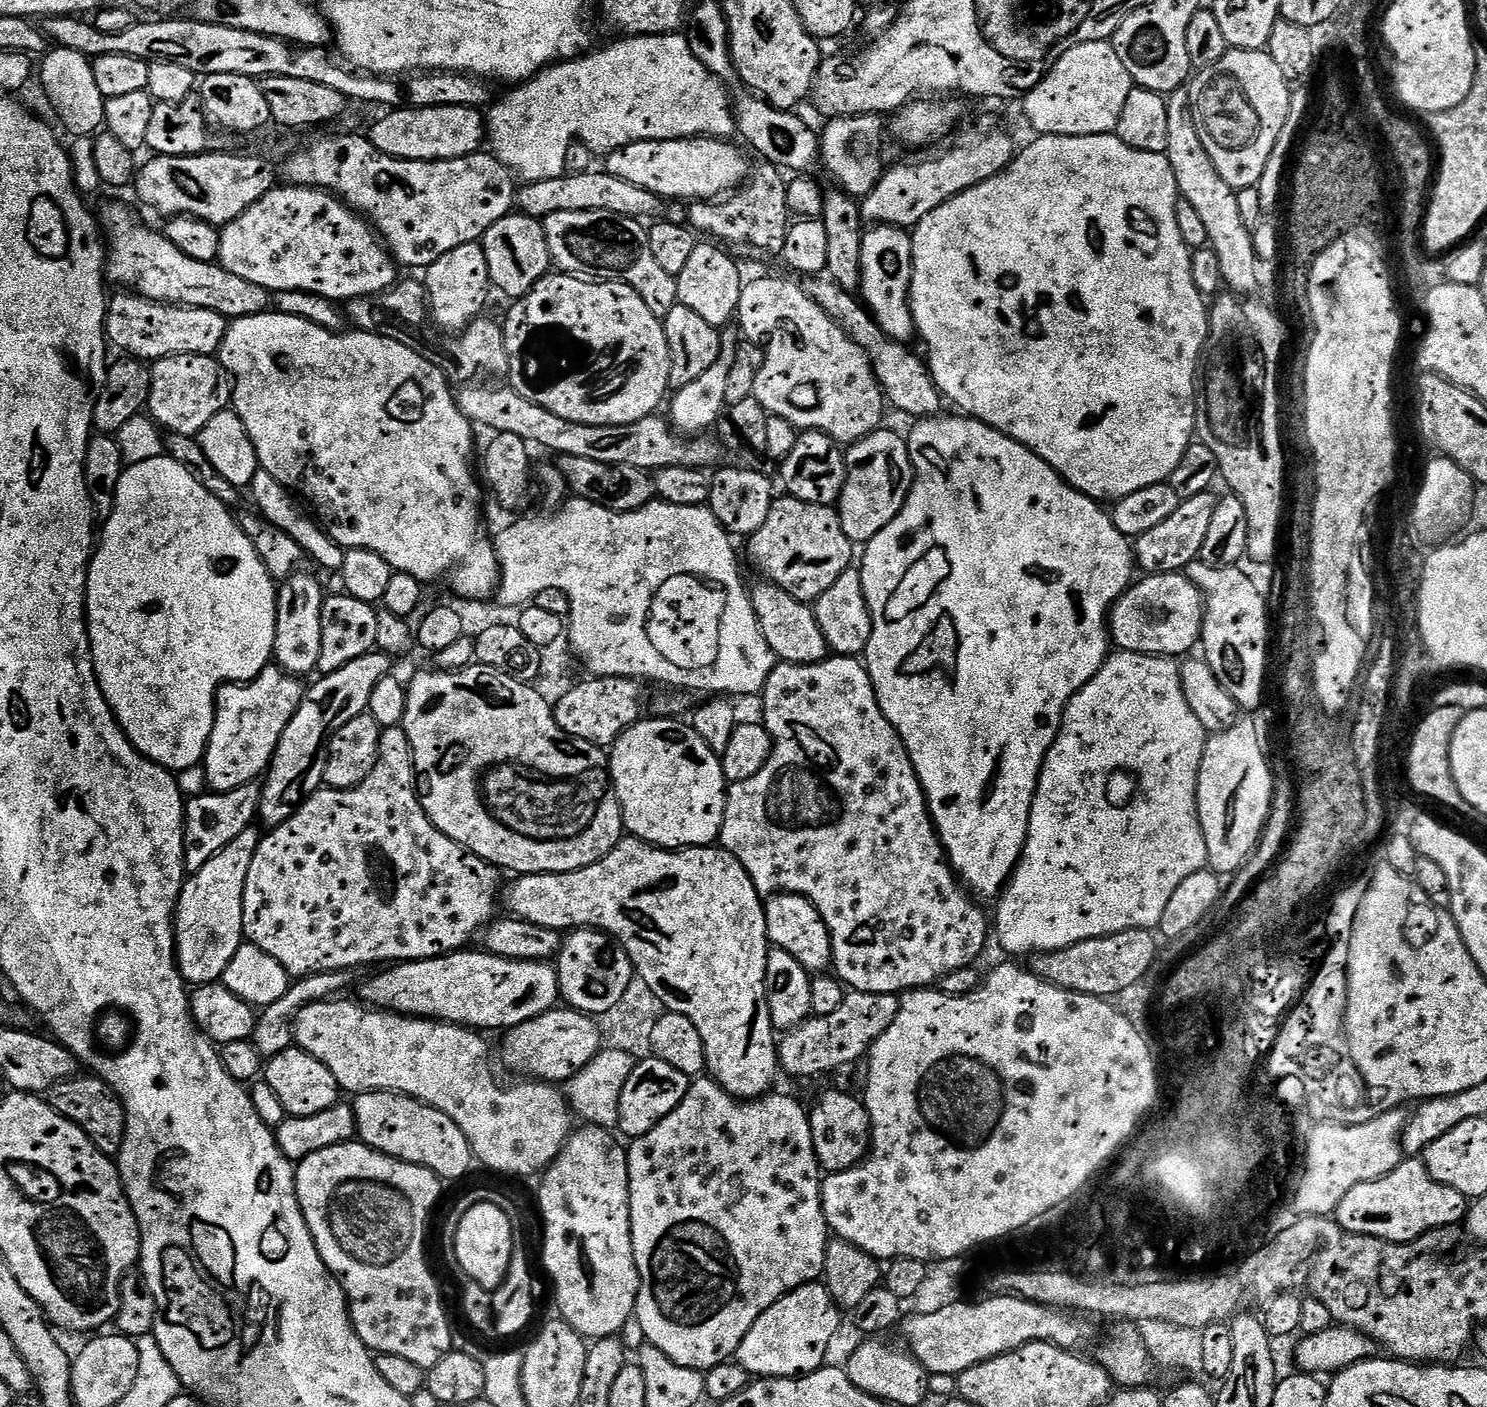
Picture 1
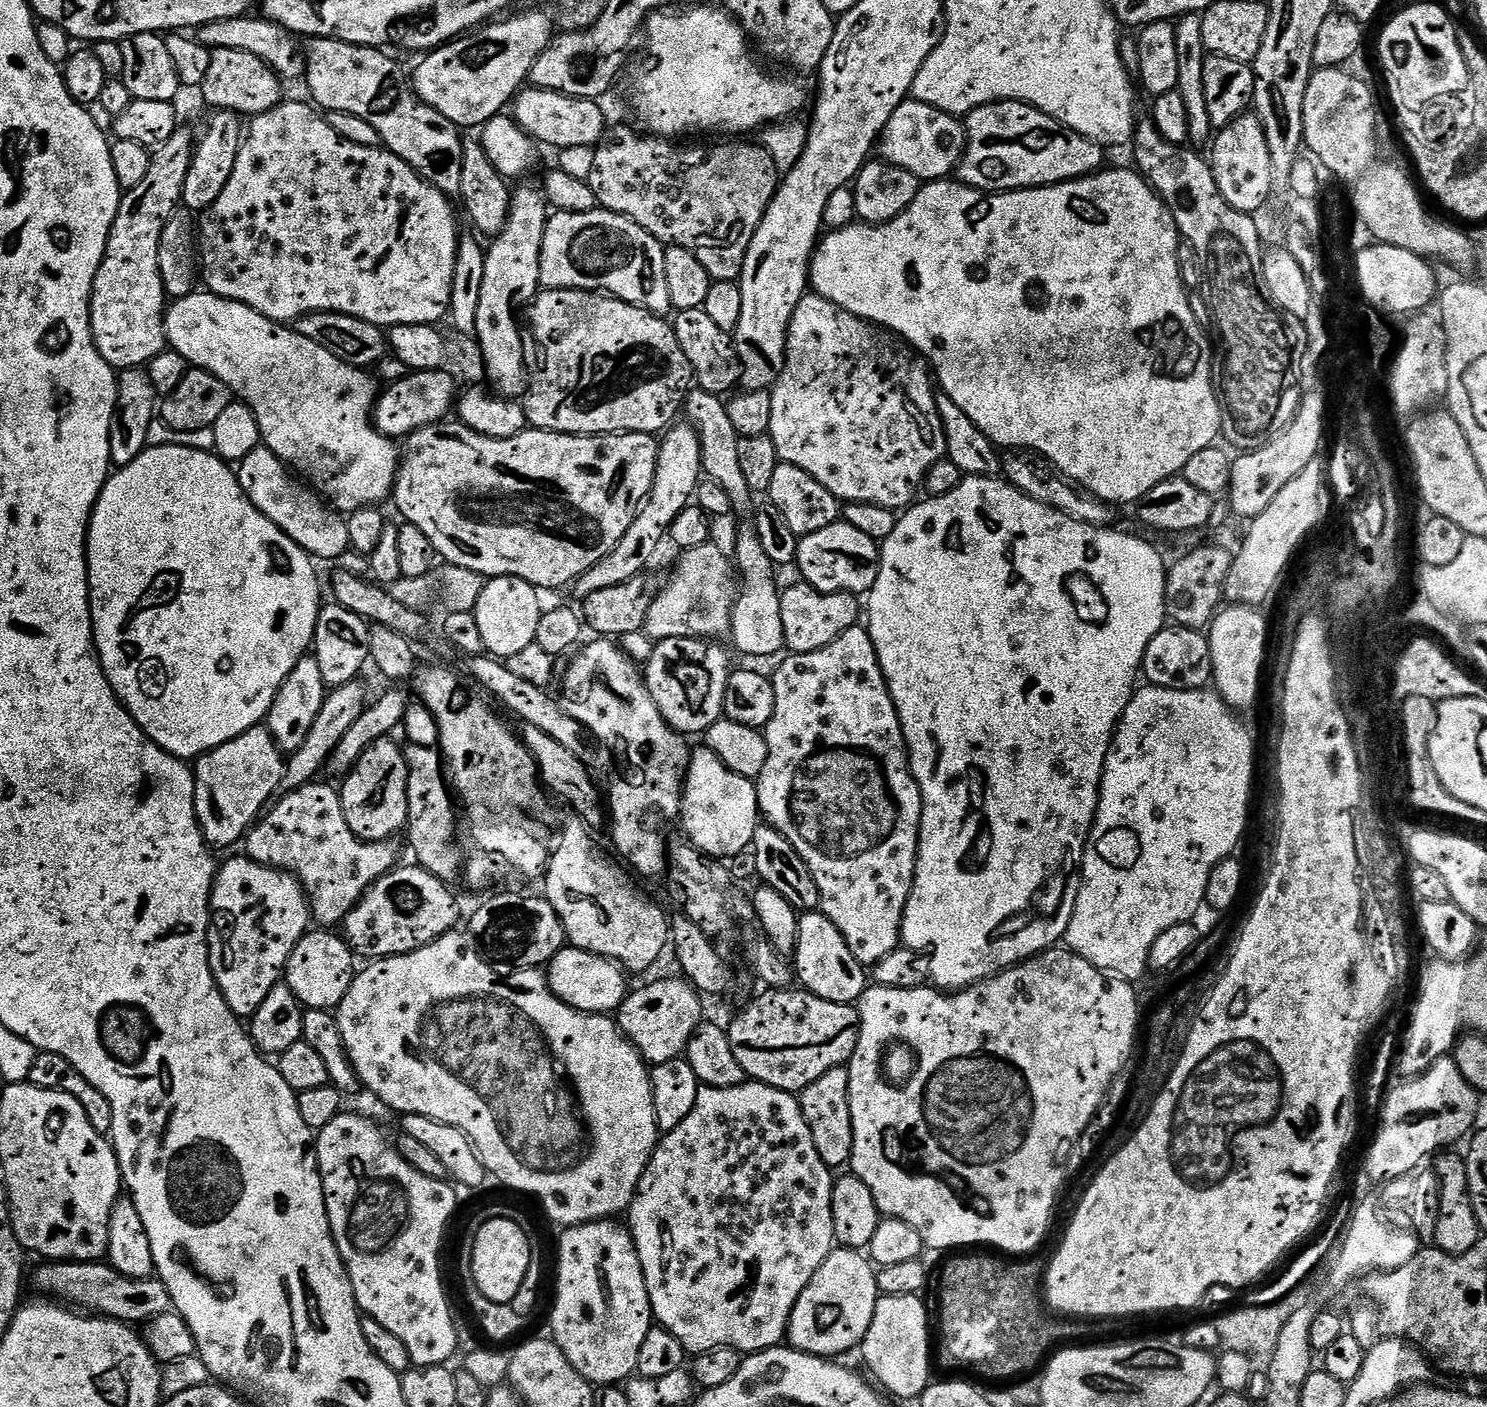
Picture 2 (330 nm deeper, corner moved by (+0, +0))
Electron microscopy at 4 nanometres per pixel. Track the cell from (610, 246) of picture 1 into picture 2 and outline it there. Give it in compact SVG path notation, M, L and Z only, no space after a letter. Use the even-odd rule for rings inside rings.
M553 211L548 217L546 234L542 238L540 255L540 288L579 288L582 292L599 292L616 299L644 308L661 318L673 311L670 290L666 286L666 266L664 265L665 245L655 240L642 226L638 226L625 216L613 212Z

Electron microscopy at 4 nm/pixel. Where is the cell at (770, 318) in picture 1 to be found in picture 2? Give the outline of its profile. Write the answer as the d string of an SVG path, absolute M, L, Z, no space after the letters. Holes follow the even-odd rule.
M806 294L798 302L798 306L790 318L784 365L780 371L780 377L777 378L770 391L772 401L770 402L768 435L772 437L781 461L798 466L798 470L806 470L806 474L810 474L810 478L822 482L822 486L826 486L826 490L830 490L830 494L834 494L841 502L877 504L893 510L907 509L917 499L916 491L919 488L921 491L922 485L927 481L929 470L937 462L945 459L948 450L946 434L942 426L942 418L938 414L937 389L934 387L929 365L921 359L915 348L901 340L895 332L889 332L887 328L879 324L872 324L868 320L858 318L854 314L842 310L842 306L836 306L834 302L821 296Z

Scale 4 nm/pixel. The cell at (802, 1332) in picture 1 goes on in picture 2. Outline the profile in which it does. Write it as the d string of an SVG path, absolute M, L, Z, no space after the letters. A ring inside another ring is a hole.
M833 1247L826 1262L818 1266L818 1274L810 1278L810 1286L802 1290L790 1314L786 1333L787 1343L800 1352L825 1358L840 1358L843 1352L848 1352L851 1348L859 1349L866 1338L866 1330L870 1330L870 1322L874 1318L874 1306L880 1297L880 1291L876 1285L876 1268L871 1259L863 1251L854 1248Z

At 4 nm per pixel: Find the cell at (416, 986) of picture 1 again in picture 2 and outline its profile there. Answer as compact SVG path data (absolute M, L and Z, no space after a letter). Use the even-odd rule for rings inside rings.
M565 946L547 965L546 975L556 997L579 1012L615 1013L630 991L629 977L616 961L571 946Z

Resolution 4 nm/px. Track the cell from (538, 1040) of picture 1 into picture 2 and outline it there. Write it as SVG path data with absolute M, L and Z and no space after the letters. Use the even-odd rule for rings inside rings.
M684 978L652 980L645 988L629 991L618 1009L618 1023L625 1038L649 1065L681 1059L696 1027L705 1019L701 993Z

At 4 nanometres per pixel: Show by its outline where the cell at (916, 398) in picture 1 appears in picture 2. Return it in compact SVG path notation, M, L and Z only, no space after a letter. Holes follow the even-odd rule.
M1026 448L1008 450L1002 456L1002 476L1008 483L1013 484L1018 490L1022 490L1030 498L1074 518L1078 522L1108 526L1113 523L1113 505L1107 500L1100 500L1090 490L1086 490L1080 484L1075 484L1069 476L1057 470L1047 458L1037 456L1035 452L1029 452Z

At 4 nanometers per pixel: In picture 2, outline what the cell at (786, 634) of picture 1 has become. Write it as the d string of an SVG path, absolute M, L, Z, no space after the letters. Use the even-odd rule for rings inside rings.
M692 391L687 393L682 412L687 423L695 428L700 439L703 475L709 480L718 482L718 486L722 486L722 490L730 494L733 513L748 511L751 513L754 508L754 503L752 504L754 493L750 490L750 486L746 486L746 478L742 475L742 465L738 459L738 442L741 436L736 433L734 426L730 423L728 405L717 393Z

